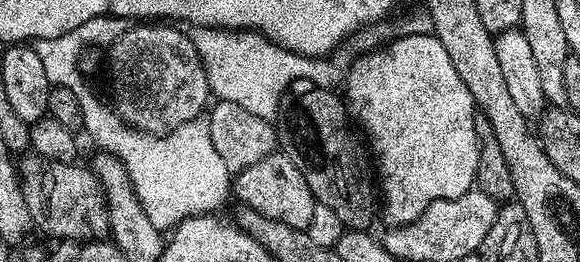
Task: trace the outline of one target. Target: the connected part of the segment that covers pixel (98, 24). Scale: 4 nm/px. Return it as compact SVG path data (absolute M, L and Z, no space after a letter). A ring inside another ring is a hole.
M96 16L91 22L83 22L83 26L75 26L67 34L59 38L34 40L31 47L39 54L50 85L55 88L66 88L79 98L79 106L83 106L83 132L106 155L116 157L124 164L128 177L132 180L132 188L139 198L140 205L147 213L147 218L155 228L162 232L170 231L191 216L210 215L226 200L232 191L232 173L212 145L211 140L168 140L166 135L158 135L157 139L149 140L150 133L126 124L120 114L110 105L105 105L90 89L87 82L79 82L82 73L74 70L79 61L75 59L77 42L81 38L99 38L99 46L109 46L114 40L126 32L124 19L115 16ZM75 38L75 40L69 40ZM71 60L71 62L67 62ZM185 144L185 148L181 148Z

